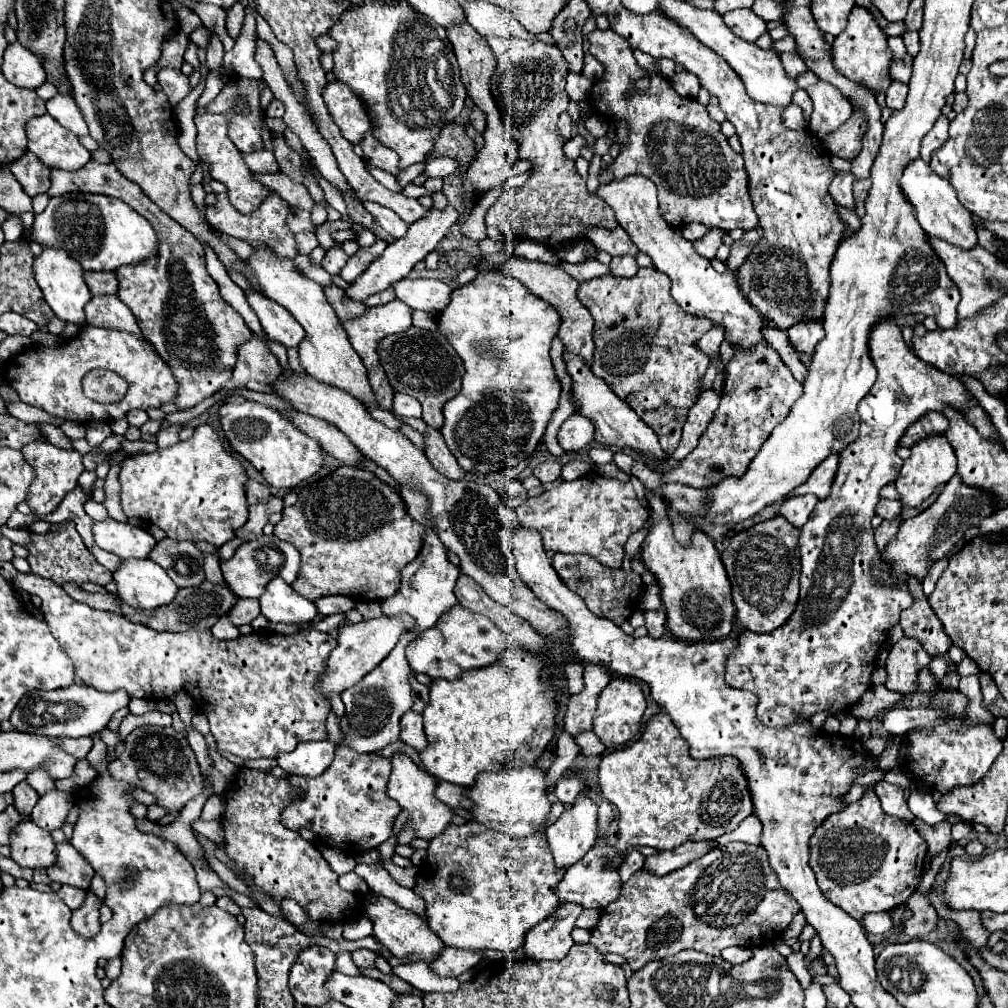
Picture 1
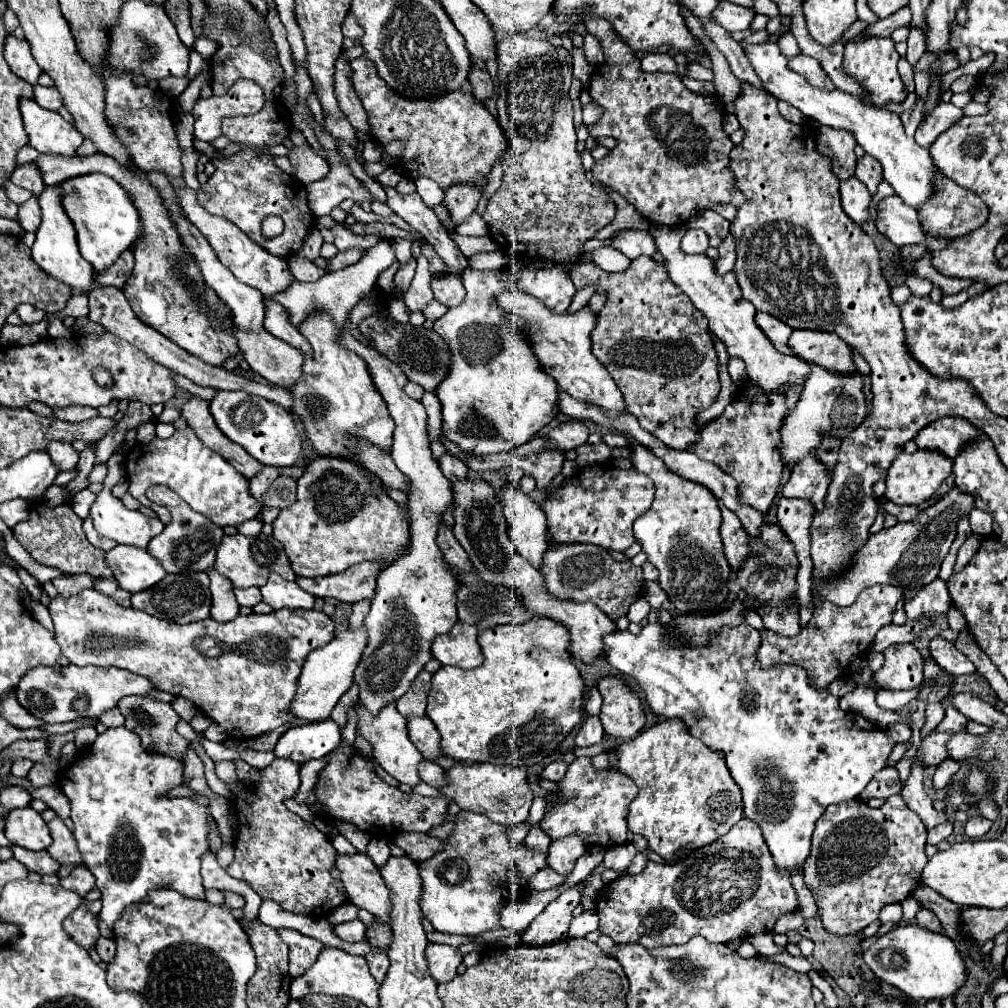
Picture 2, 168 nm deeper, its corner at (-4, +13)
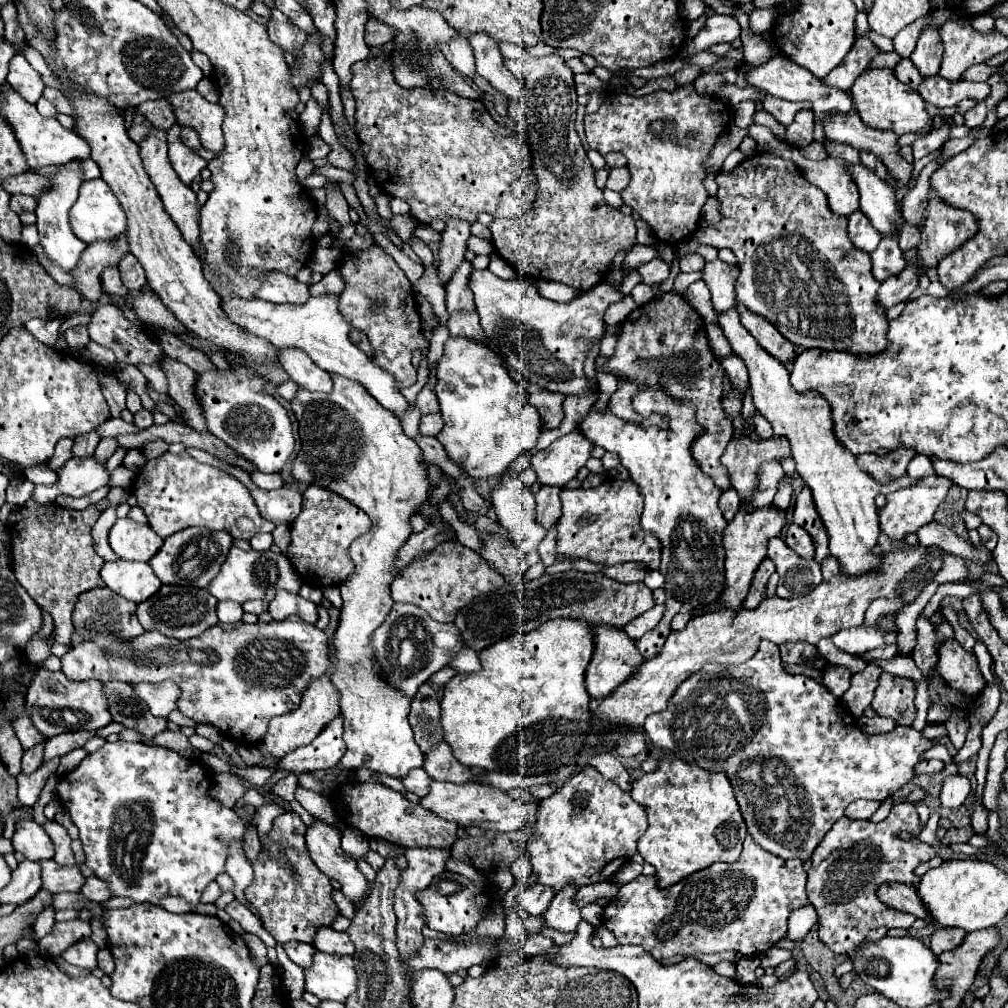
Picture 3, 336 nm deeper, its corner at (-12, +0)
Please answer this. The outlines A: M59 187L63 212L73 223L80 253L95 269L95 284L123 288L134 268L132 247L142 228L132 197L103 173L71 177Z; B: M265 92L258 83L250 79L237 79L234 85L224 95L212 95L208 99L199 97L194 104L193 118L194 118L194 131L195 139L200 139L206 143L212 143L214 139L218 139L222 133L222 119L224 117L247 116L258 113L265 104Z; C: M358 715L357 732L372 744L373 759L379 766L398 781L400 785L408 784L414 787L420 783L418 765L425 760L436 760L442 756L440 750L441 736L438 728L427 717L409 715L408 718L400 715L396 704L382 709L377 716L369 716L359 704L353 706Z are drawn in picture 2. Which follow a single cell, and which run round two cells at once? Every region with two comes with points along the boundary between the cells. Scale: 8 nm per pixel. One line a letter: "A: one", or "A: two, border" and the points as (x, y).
A: two, border (131, 248), (122, 252), (108, 266), (95, 272)
B: one
C: two, border (407, 718), (407, 736), (421, 753), (424, 760)

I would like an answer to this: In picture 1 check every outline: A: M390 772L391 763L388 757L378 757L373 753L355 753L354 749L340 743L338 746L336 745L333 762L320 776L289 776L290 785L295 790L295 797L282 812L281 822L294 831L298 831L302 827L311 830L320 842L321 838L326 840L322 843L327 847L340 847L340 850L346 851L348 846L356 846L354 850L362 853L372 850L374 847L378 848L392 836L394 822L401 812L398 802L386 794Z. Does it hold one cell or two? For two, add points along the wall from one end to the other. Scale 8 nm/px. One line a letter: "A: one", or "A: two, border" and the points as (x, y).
A: one

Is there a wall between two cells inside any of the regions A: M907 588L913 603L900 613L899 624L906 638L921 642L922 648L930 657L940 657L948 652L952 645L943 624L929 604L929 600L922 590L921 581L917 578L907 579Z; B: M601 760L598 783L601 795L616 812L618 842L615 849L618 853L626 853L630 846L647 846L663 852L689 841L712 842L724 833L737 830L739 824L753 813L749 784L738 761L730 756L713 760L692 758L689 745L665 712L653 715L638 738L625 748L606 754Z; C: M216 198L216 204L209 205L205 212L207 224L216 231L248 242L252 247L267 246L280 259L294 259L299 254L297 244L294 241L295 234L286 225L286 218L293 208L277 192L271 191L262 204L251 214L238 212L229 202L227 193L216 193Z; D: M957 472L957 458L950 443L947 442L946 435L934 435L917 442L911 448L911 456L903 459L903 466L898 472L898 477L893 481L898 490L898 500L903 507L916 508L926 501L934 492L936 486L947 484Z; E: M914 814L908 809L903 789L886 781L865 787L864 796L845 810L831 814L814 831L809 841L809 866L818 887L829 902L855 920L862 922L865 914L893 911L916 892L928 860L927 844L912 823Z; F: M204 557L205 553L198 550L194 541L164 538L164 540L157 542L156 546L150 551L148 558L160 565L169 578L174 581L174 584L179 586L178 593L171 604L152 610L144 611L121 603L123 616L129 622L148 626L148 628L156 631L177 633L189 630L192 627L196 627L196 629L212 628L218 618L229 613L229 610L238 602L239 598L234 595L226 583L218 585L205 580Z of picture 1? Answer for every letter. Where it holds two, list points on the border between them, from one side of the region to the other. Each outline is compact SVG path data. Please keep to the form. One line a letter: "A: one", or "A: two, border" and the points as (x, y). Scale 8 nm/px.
A: one
B: one
C: one
D: one
E: two, border (873, 787), (874, 794), (885, 813), (911, 823)
F: two, border (204, 578), (197, 586), (179, 588)

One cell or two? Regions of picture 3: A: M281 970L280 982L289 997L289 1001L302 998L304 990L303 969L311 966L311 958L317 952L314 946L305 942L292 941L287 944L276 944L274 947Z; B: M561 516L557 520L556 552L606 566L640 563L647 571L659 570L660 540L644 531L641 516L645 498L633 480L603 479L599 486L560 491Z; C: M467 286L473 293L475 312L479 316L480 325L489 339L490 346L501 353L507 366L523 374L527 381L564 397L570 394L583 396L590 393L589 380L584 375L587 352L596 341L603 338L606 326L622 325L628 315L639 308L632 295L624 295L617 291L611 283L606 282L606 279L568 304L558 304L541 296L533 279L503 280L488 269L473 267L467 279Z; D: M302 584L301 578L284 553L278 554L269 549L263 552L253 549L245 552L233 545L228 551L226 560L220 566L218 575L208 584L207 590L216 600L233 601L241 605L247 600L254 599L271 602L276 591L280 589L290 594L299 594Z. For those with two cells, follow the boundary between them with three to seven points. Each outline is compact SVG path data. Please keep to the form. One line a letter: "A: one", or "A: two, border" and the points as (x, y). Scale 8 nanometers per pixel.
A: two, border (283, 945), (286, 955), (303, 968)
B: one
C: two, border (625, 295), (622, 299), (612, 303), (603, 313), (602, 318), (606, 325)
D: one

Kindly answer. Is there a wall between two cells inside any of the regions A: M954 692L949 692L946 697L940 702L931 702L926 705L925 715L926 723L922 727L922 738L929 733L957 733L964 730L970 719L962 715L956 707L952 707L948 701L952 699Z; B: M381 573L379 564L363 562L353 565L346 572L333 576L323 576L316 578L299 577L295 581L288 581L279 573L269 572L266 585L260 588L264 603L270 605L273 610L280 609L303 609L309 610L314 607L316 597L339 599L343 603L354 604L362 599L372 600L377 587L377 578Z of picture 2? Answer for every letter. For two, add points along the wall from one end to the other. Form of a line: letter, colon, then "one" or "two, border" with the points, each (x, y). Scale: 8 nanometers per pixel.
A: two, border (941, 701), (944, 708), (943, 718), (934, 727), (933, 731)
B: two, border (295, 579), (304, 589), (314, 598)

